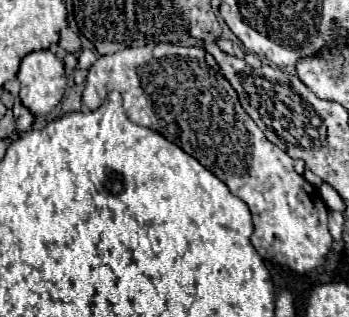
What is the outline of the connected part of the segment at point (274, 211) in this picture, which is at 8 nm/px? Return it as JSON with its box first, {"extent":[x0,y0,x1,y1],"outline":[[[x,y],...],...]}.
{"extent":[83,42,333,272],"outline":[[[159,42],[147,44],[143,48],[125,48],[115,54],[99,54],[97,62],[88,71],[83,90],[83,104],[89,110],[99,108],[105,94],[111,90],[119,90],[121,94],[125,92],[125,112],[131,122],[153,128],[169,142],[183,148],[187,154],[199,160],[209,172],[213,172],[221,182],[225,182],[231,194],[247,202],[255,224],[251,244],[261,254],[261,258],[287,266],[295,272],[311,272],[325,262],[333,238],[327,228],[329,208],[319,196],[319,188],[315,188],[301,174],[297,174],[293,168],[295,160],[287,156],[281,148],[271,144],[263,136],[263,130],[251,120],[251,116],[243,112],[235,88],[231,88],[229,80],[219,72],[219,64],[209,52],[205,52],[201,46]]]}

